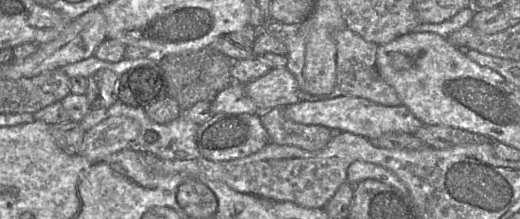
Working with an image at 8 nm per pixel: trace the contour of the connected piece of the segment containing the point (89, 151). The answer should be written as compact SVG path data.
M107 117L85 132L79 154L88 160L102 159L128 148L139 132L140 124L132 118Z

